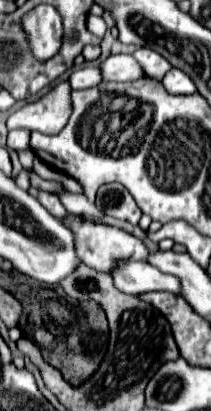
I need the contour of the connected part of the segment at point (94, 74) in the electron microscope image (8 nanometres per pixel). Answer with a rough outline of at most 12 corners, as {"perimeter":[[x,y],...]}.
{"perimeter":[[97,66],[75,70],[69,76],[73,90],[93,88],[101,82]]}

